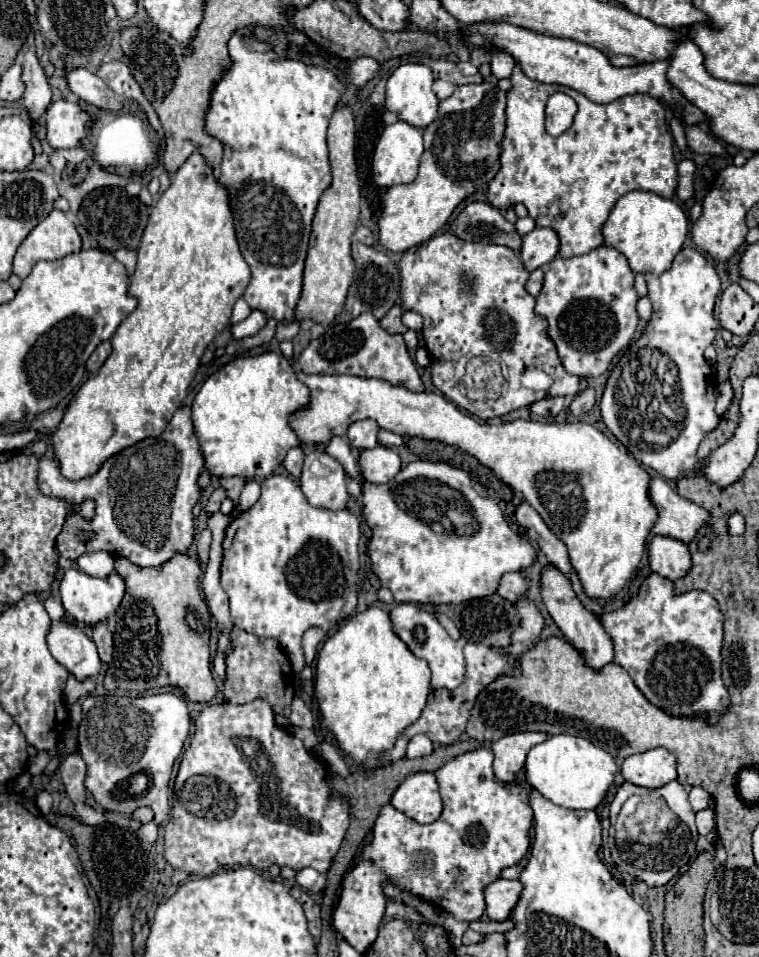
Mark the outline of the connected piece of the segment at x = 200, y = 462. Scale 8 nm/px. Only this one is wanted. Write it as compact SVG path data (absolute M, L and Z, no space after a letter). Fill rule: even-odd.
M178 408L168 422L166 430L156 436L156 438L146 438L112 458L108 458L102 468L82 480L68 480L60 474L60 464L54 458L46 456L46 442L36 440L30 448L34 456L40 462L40 472L38 472L38 486L46 496L54 498L64 498L72 502L82 502L84 498L94 498L96 500L96 516L92 522L66 522L70 530L62 530L60 536L56 538L56 548L58 554L76 560L84 552L96 552L96 550L108 550L112 556L126 556L128 560L136 562L138 566L160 566L166 560L170 560L178 552L186 552L188 546L194 540L194 520L192 520L192 508L198 504L202 496L202 488L198 484L200 474L204 472L204 458L200 452L200 444L194 436L192 420L190 420L190 408ZM78 532L90 532L92 538L82 542L78 538Z

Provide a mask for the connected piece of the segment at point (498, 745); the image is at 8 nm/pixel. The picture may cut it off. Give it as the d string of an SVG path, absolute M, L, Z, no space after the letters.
M518 732L500 738L492 744L494 752L494 774L502 782L514 782L516 774L524 770L526 756L530 748L544 742L548 734L542 732Z

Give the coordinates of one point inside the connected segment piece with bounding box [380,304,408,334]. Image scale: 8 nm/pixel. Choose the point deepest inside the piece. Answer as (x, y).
(391, 322)

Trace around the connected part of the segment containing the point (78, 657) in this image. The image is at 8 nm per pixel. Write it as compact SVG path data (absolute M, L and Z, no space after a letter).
M48 596L44 600L44 606L52 618L52 628L46 640L54 660L62 664L78 682L98 676L102 670L102 662L98 658L96 644L80 628L64 622L66 610L62 608L60 598Z

